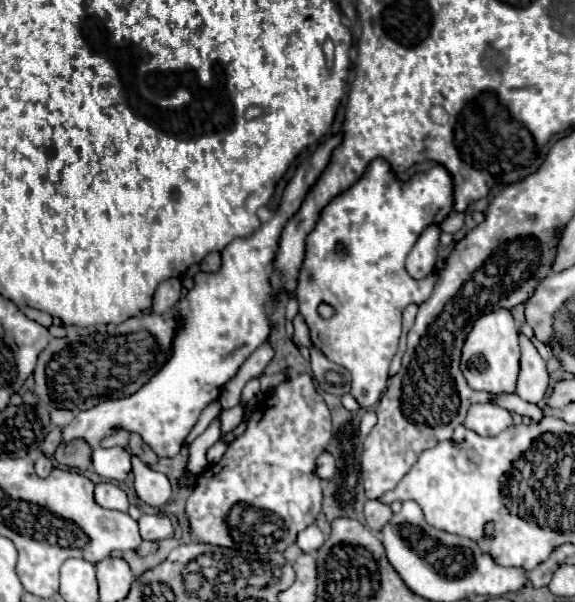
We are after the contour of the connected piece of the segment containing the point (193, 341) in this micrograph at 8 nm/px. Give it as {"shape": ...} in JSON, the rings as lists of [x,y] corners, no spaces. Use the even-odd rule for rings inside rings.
{"shape":[[[341,133],[319,143],[309,161],[299,165],[295,177],[287,183],[275,217],[263,223],[253,235],[235,239],[221,251],[223,265],[217,275],[203,271],[195,275],[195,287],[179,301],[179,317],[183,327],[177,331],[173,339],[173,355],[161,371],[135,395],[117,401],[103,401],[89,411],[77,413],[75,419],[63,427],[63,441],[83,439],[91,449],[95,449],[105,437],[123,429],[143,435],[143,441],[159,457],[175,457],[179,453],[183,439],[191,433],[201,411],[219,399],[225,383],[237,375],[247,357],[269,337],[271,325],[265,305],[271,299],[269,279],[273,275],[271,263],[277,251],[279,235],[289,217],[293,217],[293,213],[301,207],[305,193],[317,183],[317,177],[325,171],[325,165],[329,165],[329,157],[339,143]]]}

